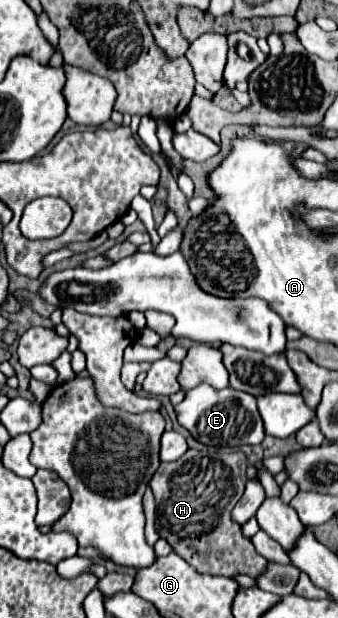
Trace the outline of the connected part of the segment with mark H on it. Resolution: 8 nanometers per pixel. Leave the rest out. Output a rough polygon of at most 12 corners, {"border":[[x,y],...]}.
{"border":[[189,449],[149,487],[157,533],[197,573],[267,571],[231,509],[241,451]]}

